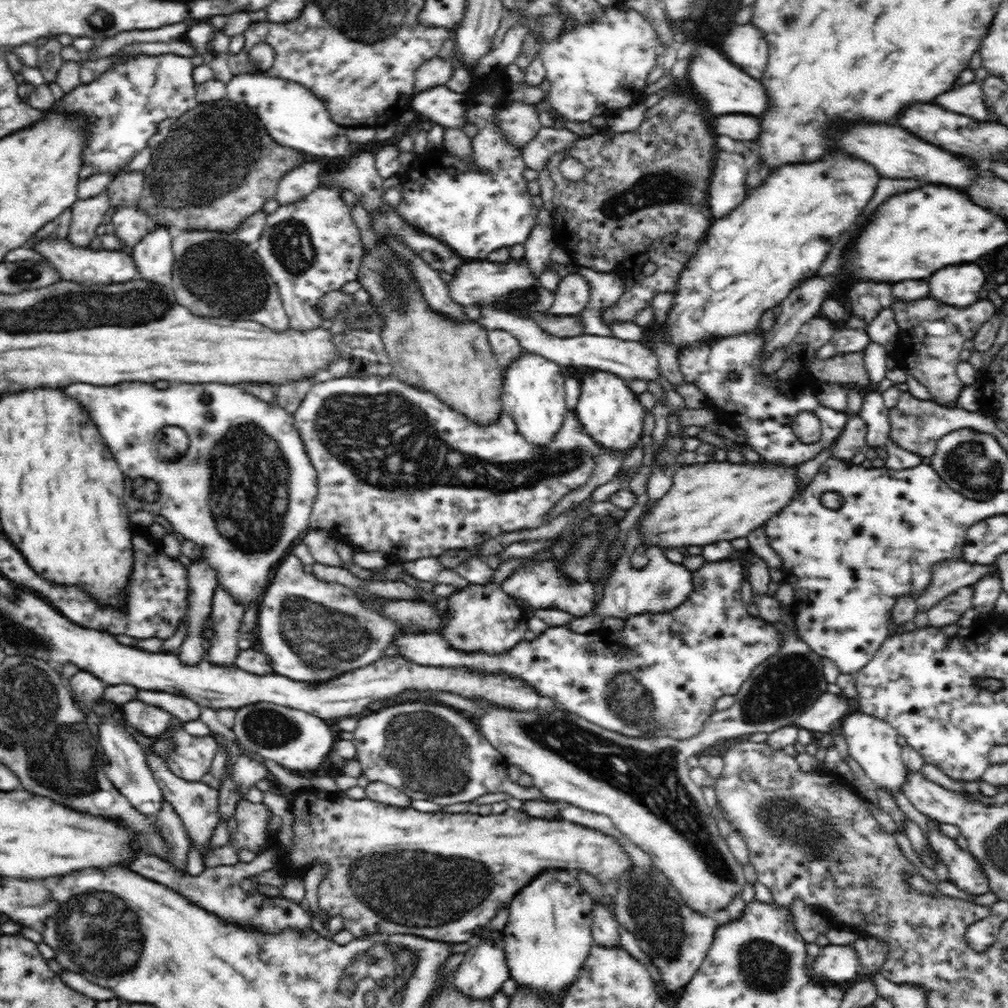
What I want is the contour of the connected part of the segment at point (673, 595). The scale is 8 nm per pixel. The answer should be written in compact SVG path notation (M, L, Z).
M643 515L634 524L634 527L627 533L627 538L620 557L615 561L613 571L609 574L605 587L603 588L602 600L596 605L595 610L587 617L574 617L566 625L572 632L578 634L590 634L601 628L604 618L630 618L634 614L644 612L668 612L676 610L682 602L686 602L694 590L694 577L692 571L686 569L683 564L670 561L657 546L646 550L645 560L648 564L636 569L632 564L631 556L635 549L642 544L643 534L640 528L640 521Z

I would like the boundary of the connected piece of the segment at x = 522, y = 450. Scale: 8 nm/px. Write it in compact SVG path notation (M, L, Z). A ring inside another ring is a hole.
M388 376L388 378L364 378L364 380L334 378L334 380L328 380L328 382L322 382L322 384L314 384L312 390L308 392L308 396L304 398L304 402L300 404L300 410L296 410L293 417L296 420L296 426L300 428L300 438L304 441L306 453L308 453L308 457L310 457L310 461L317 471L318 496L314 500L310 520L308 520L310 529L327 530L334 536L342 534L345 540L357 550L382 552L389 559L395 559L396 547L407 548L407 559L413 561L418 558L430 558L430 556L439 557L444 550L474 548L474 546L480 546L480 544L488 542L490 538L505 532L538 528L548 522L550 510L563 496L588 482L595 467L594 456L609 452L583 429L574 410L567 409L564 422L562 422L560 430L556 432L554 440L550 440L546 446L540 448L539 446L532 446L518 432L516 423L503 410L498 416L498 422L494 422L494 426L490 426L490 428L474 426L453 408L444 406L434 394L410 388L410 386L406 386L404 382L400 382L392 376ZM424 422L426 422L426 434L420 434L420 424L424 424Z

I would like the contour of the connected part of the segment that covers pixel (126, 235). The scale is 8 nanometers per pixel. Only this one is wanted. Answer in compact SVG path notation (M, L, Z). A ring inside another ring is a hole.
M138 203L132 207L123 207L122 209L112 209L112 224L116 227L114 235L122 241L122 246L119 248L121 252L133 254L132 248L136 247L154 228L152 218L144 211L140 210Z

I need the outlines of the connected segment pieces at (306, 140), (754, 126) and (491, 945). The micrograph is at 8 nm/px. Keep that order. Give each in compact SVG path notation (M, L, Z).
M244 72L244 74L234 74L232 79L225 84L225 89L227 90L227 99L236 104L242 102L250 108L261 120L268 134L278 144L288 148L296 148L296 150L302 150L302 152L308 152L308 154L316 154L316 156L328 156L328 158L346 156L350 152L350 144L348 144L348 138L346 138L346 128L336 126L324 103L299 82L272 77L265 72L255 72L253 74Z
M722 114L714 120L714 132L734 140L756 140L760 134L760 120L746 114Z
M503 933L482 934L484 940L466 952L465 959L452 974L453 987L464 996L484 1000L496 994L509 978L503 950Z

